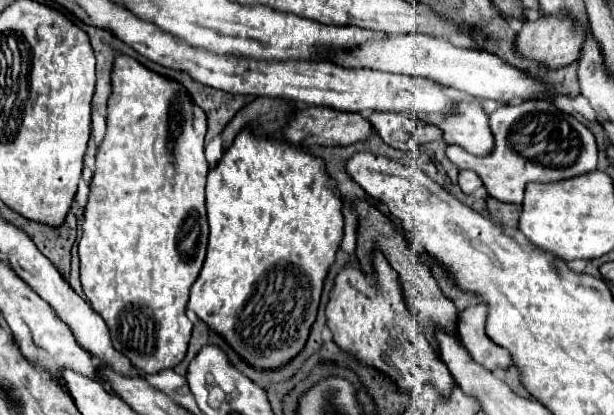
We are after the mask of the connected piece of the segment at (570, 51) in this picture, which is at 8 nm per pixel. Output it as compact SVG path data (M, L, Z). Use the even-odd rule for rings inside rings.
M543 16L537 20L527 20L523 24L523 28L517 32L515 38L515 52L521 54L523 58L547 66L549 70L557 70L577 60L581 52L581 44L583 44L583 30L577 24L569 20L559 20L555 16Z

